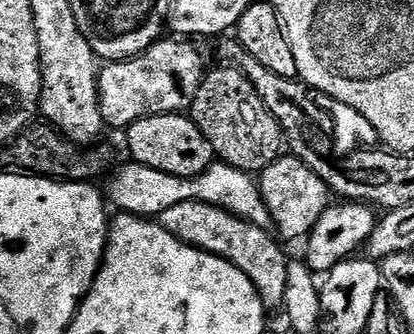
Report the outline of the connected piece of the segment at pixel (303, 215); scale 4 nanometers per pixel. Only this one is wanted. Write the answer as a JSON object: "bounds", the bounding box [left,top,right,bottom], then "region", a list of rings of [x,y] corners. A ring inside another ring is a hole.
{"bounds":[257,157,333,240],"region":[[[280,157],[277,162],[263,170],[257,182],[271,211],[274,226],[287,239],[302,240],[310,235],[321,213],[325,213],[325,209],[333,203],[333,193],[325,185],[325,181],[321,181],[321,177],[317,177],[317,173],[309,169],[309,165],[294,157]]]}

